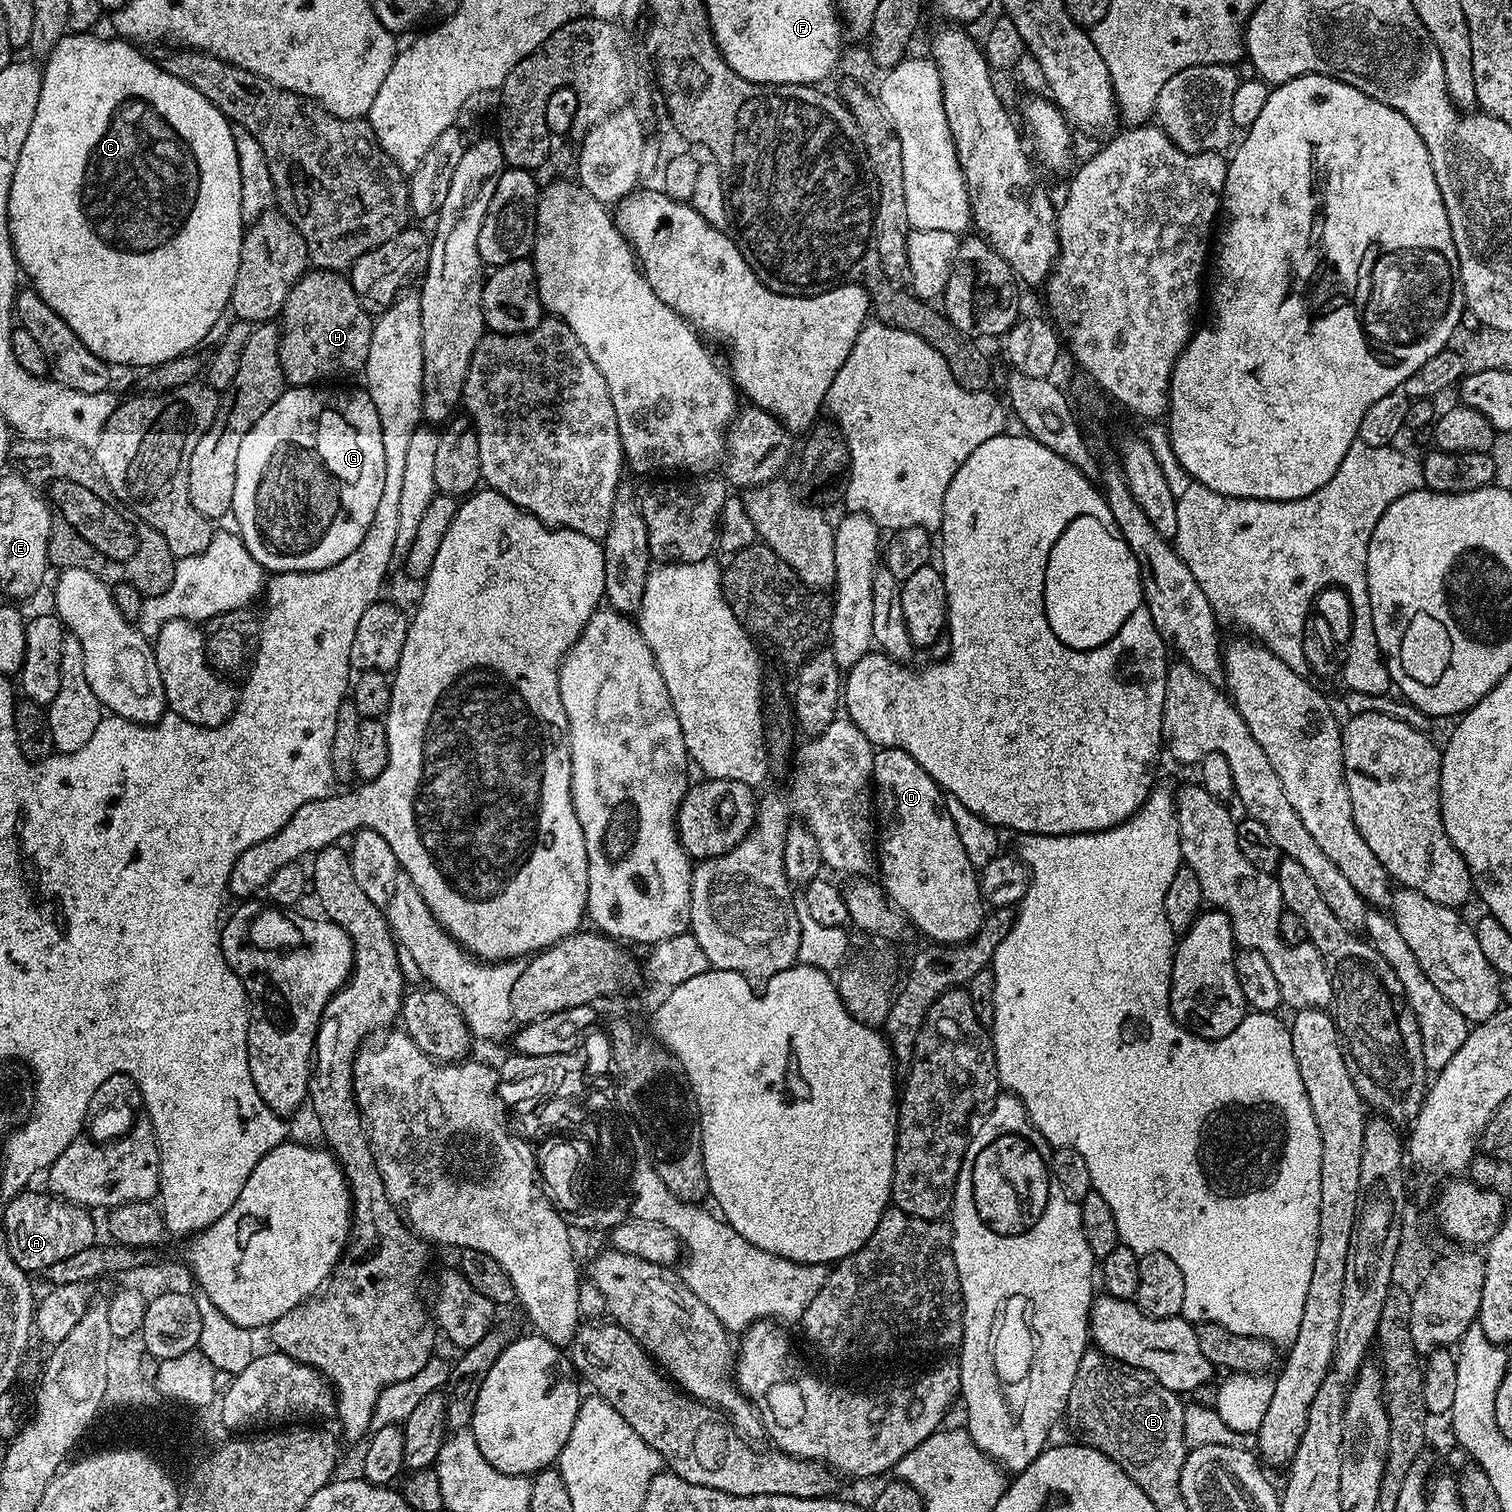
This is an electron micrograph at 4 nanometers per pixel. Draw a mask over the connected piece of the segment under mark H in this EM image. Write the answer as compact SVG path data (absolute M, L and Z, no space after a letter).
M309 270L300 277L300 281L290 290L290 294L284 303L284 310L278 320L280 329L280 361L282 362L282 370L284 371L284 379L292 386L312 386L317 382L324 382L327 376L336 376L339 372L356 372L359 373L364 367L368 351L370 350L370 338L372 337L372 326L374 320L369 316L366 310L362 310L362 302L358 302L358 298L352 289L352 281L347 275L340 272L329 272L327 270Z

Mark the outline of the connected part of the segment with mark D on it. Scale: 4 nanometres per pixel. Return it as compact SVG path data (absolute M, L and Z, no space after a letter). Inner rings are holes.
M882 748L873 758L874 800L878 805L878 858L882 887L891 903L902 913L913 929L916 928L934 944L964 944L978 934L984 924L986 903L980 893L980 877L972 867L954 821L947 813L945 793L910 758L906 750Z

